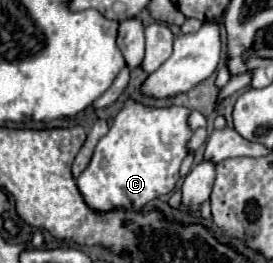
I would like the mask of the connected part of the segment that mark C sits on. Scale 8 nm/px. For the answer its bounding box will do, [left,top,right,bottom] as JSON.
[77,101,193,213]

